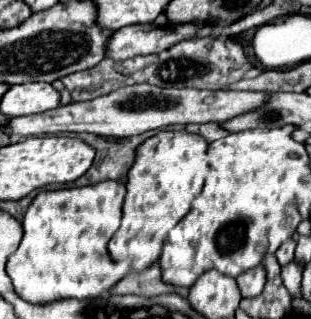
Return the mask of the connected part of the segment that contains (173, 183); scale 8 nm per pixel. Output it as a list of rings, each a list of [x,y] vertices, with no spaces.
[[[161,130],[139,144],[135,150],[135,162],[127,174],[121,228],[109,242],[113,260],[131,258],[131,268],[139,272],[161,256],[169,230],[191,210],[191,202],[201,192],[205,178],[211,172],[207,148],[209,142],[201,134],[187,130]]]

